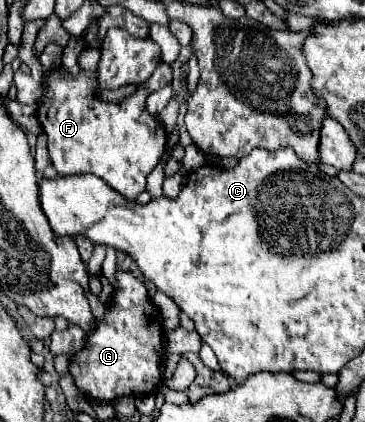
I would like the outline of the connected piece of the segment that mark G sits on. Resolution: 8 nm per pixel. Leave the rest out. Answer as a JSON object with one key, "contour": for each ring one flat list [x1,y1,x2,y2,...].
{"contour":[[116,271,116,281,120,291,114,293,104,319,88,335,86,347,70,359,70,373,76,387,88,397,108,403,124,395,154,393,160,383,160,359,164,353,160,317,148,299,146,285,124,271]]}

